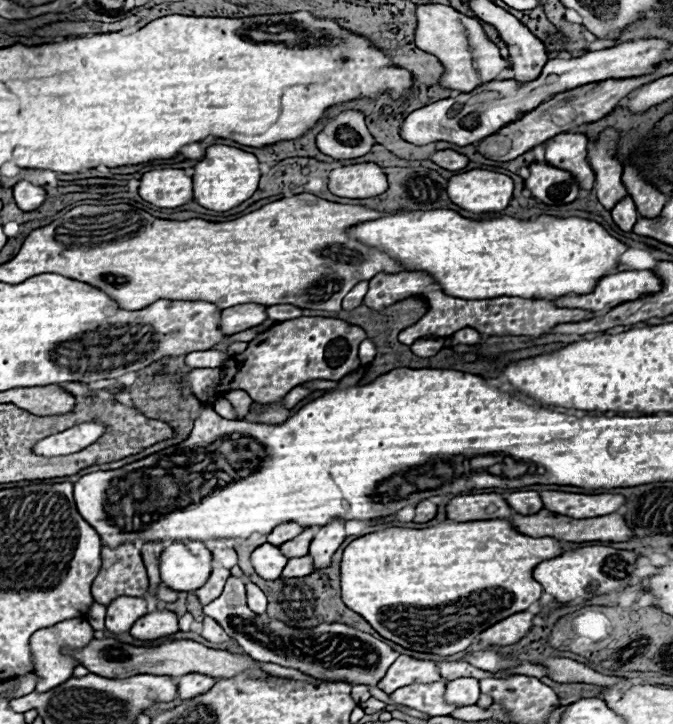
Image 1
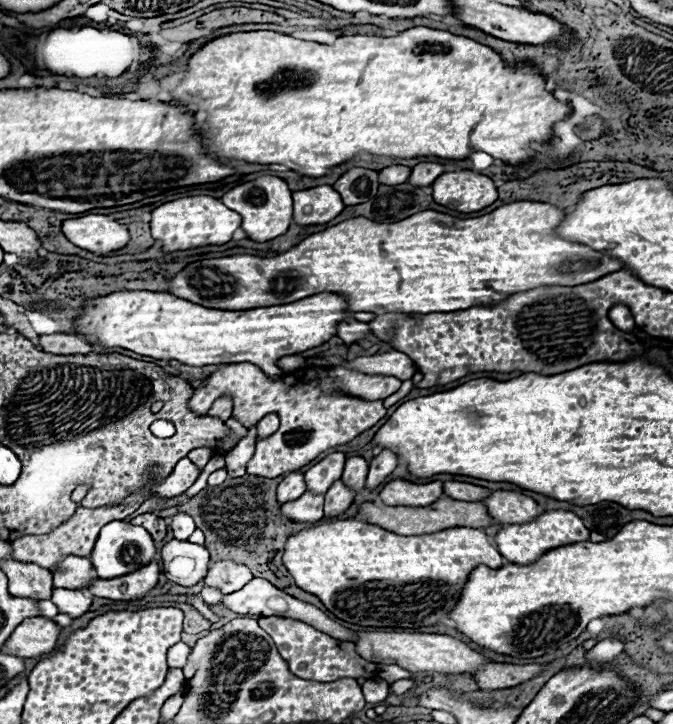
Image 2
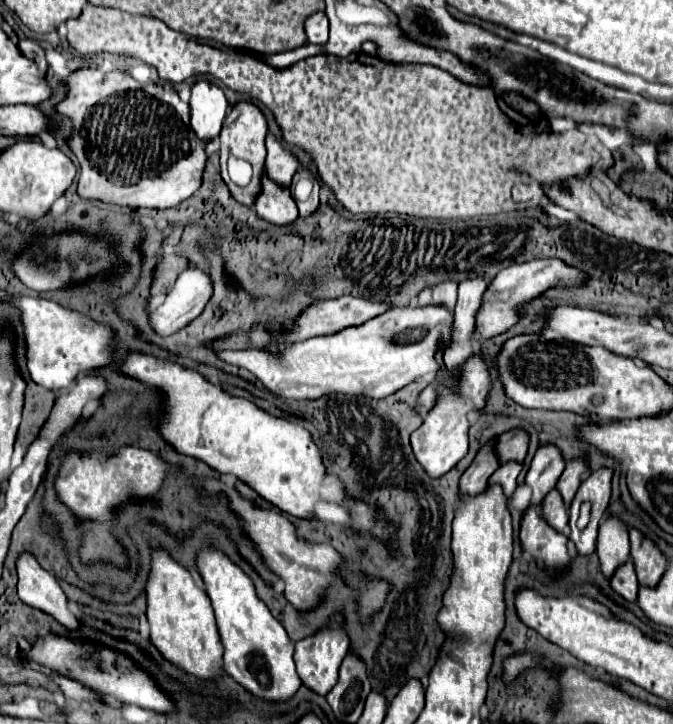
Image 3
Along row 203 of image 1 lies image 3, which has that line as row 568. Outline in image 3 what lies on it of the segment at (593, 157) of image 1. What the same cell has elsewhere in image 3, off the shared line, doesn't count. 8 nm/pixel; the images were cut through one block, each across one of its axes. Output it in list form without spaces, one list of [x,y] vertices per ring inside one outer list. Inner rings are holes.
[[[608,518],[600,530],[598,530],[598,542],[596,542],[596,554],[600,558],[600,570],[606,580],[610,580],[618,566],[622,566],[628,560],[630,542],[628,542],[628,530],[624,524],[616,518]]]

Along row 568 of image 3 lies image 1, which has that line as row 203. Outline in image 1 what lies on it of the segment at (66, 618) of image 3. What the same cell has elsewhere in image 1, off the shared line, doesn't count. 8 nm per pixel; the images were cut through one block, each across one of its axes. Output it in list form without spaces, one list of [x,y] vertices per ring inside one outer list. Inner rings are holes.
[[[22,180],[14,186],[14,200],[20,210],[32,212],[32,210],[38,210],[46,202],[46,190],[42,186]]]

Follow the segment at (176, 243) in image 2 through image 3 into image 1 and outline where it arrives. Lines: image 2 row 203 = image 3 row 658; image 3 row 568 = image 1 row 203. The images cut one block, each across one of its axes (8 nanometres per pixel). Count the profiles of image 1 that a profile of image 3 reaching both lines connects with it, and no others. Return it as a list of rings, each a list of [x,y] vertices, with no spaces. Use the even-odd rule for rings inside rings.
[[[180,168],[152,170],[140,180],[140,196],[158,208],[178,208],[192,202],[192,178]]]

